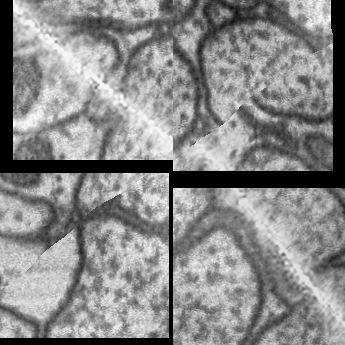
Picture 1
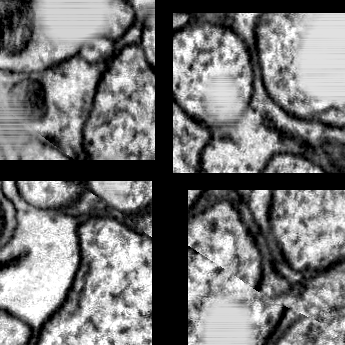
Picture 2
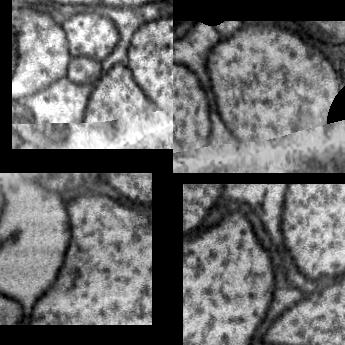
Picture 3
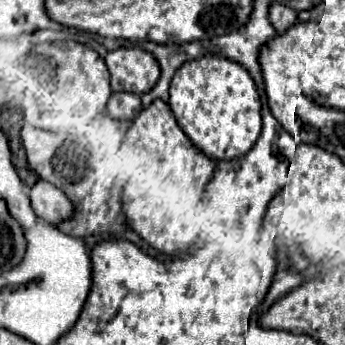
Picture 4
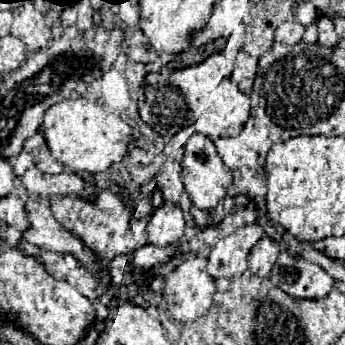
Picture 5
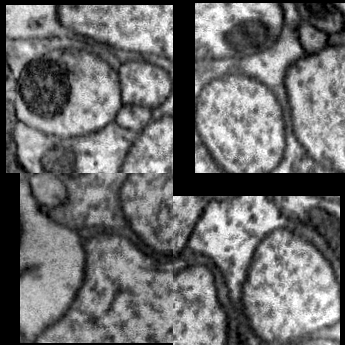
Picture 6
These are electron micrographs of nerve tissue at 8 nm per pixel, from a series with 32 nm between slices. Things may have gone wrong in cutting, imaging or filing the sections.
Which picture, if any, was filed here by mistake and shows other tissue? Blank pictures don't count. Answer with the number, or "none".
5

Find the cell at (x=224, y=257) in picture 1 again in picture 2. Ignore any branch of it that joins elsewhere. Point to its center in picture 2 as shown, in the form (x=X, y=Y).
(x=193, y=319)

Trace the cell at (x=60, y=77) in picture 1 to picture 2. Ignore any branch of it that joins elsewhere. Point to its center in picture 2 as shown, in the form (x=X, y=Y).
(x=29, y=29)

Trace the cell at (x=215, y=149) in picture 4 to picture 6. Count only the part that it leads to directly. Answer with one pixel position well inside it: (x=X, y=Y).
(x=239, y=119)

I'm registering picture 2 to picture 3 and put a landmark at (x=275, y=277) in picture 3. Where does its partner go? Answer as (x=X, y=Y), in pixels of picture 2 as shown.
(x=258, y=267)

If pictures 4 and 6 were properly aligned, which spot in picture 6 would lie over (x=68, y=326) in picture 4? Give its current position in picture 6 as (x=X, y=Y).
(x=60, y=317)

